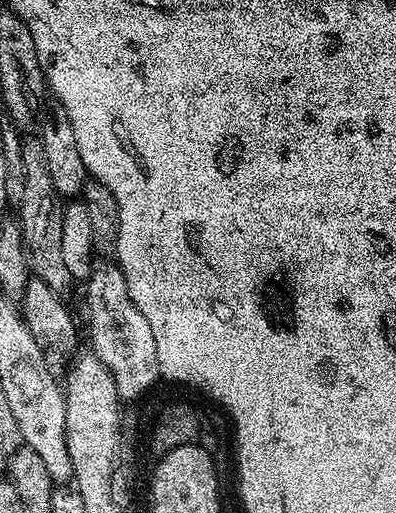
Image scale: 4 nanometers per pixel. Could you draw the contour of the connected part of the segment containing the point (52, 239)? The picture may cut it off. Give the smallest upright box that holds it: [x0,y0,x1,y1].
[17,138,73,294]

